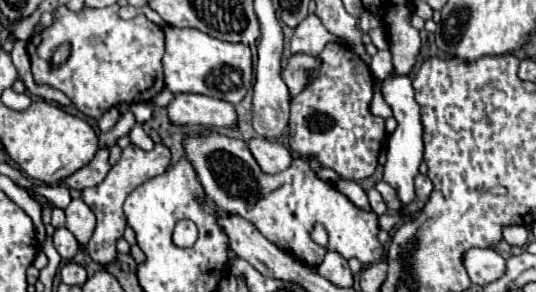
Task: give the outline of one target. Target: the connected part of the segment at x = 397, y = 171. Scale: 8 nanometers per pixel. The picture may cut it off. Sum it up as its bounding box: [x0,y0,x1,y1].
[371,51,423,207]

